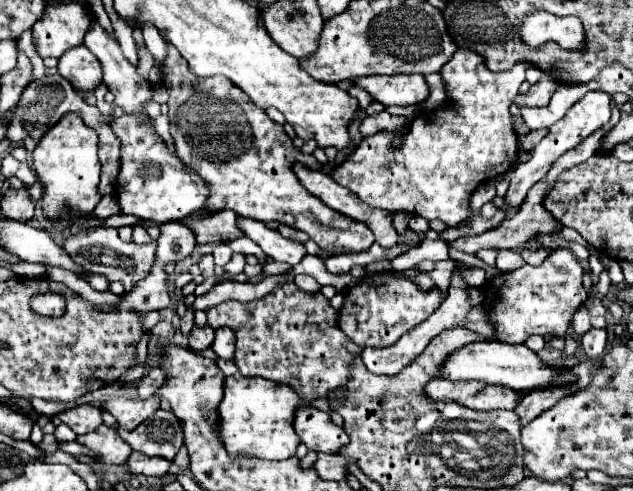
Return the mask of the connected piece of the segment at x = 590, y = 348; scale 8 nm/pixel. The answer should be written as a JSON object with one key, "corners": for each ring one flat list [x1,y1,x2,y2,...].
{"corners":[[591,327,591,329,583,335,581,345,583,345,587,357,589,357,591,361,597,361,597,359,603,357,603,353,605,353,605,347,607,347,607,331,605,331,605,329,595,329,595,327]]}

